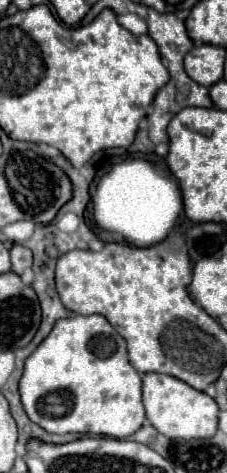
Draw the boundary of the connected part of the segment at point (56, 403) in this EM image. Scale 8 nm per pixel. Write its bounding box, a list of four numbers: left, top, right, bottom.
[20,314,146,438]

